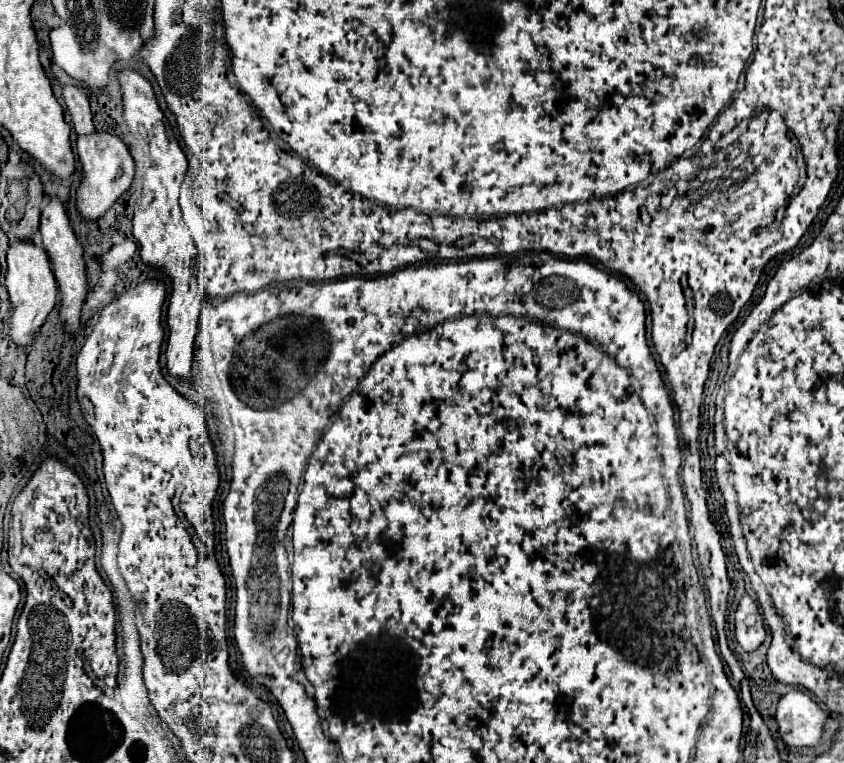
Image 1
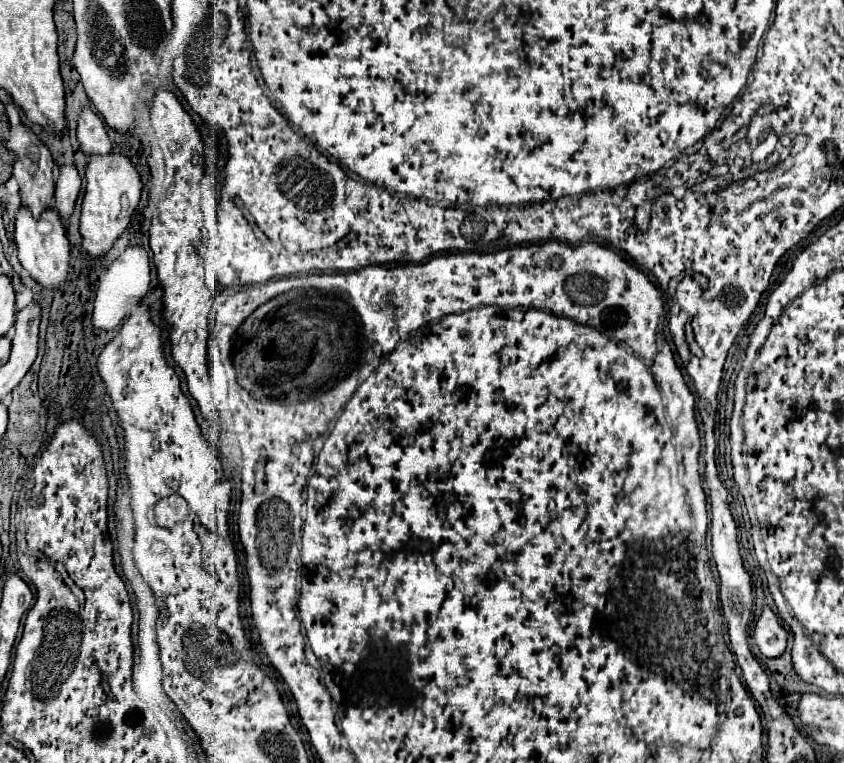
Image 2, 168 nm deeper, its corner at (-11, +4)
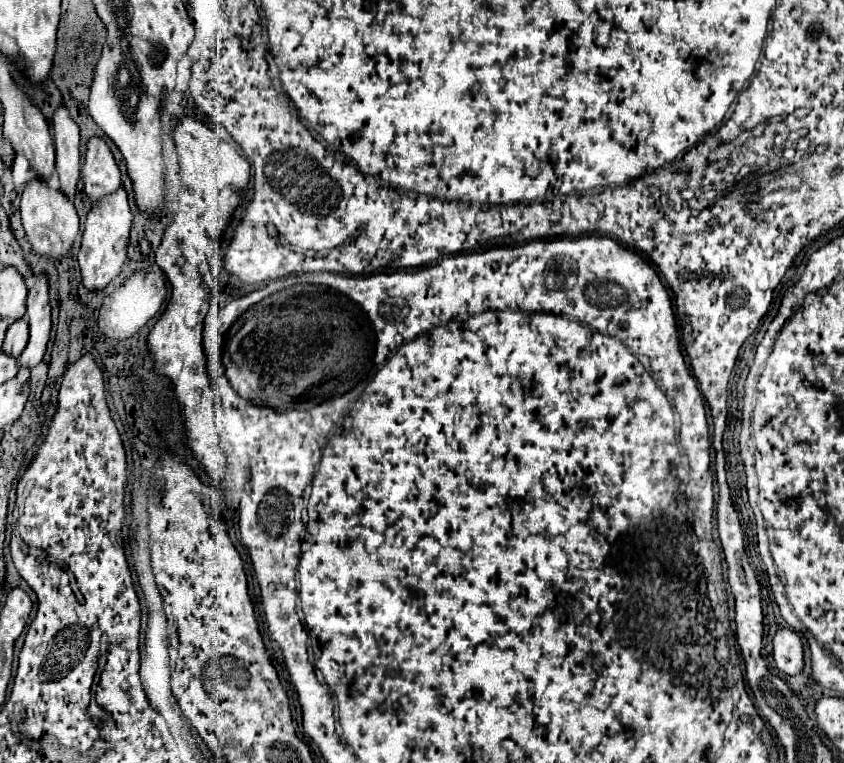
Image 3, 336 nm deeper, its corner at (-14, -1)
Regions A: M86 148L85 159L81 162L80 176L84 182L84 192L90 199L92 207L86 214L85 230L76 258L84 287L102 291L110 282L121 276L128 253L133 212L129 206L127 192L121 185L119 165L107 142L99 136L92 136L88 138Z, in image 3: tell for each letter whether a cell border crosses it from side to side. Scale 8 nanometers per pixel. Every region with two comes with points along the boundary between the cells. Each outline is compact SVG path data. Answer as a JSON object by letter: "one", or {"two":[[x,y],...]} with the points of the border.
{"A":{"two":[[121,187],[119,186],[110,193],[100,196],[92,203]]}}

